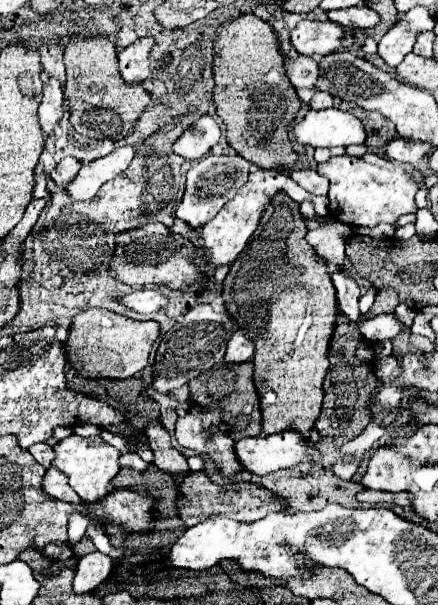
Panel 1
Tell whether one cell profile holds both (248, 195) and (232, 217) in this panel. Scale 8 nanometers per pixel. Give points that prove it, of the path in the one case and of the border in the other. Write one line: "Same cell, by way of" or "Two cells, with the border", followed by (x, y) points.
Same cell, by way of (231, 215)

